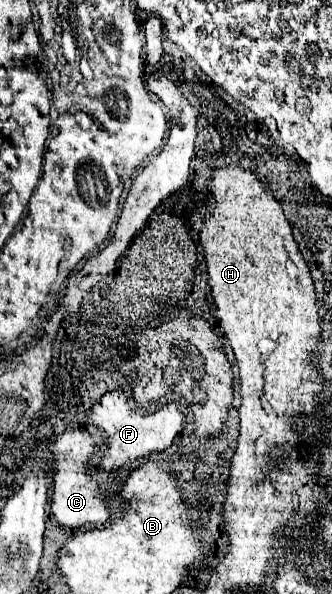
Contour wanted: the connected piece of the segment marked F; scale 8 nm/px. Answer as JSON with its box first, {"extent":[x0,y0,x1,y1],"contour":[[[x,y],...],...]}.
{"extent":[87,390,185,470],"contour":[[[113,390],[107,392],[99,402],[95,402],[87,422],[97,426],[105,434],[105,448],[99,466],[103,470],[115,470],[145,454],[165,450],[167,446],[171,446],[175,436],[183,430],[185,412],[179,402],[165,402],[155,412],[139,410],[133,406],[131,398],[127,398],[127,392]]]}

